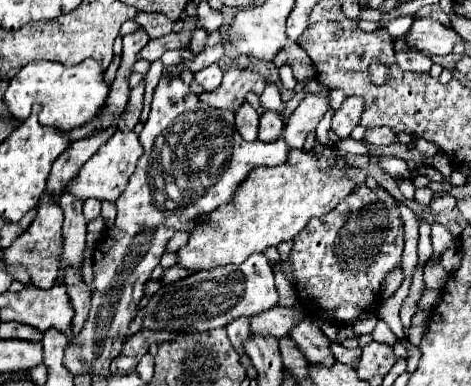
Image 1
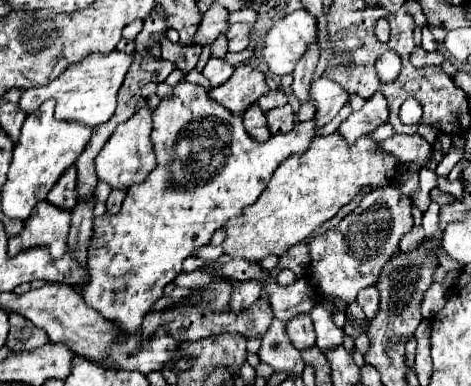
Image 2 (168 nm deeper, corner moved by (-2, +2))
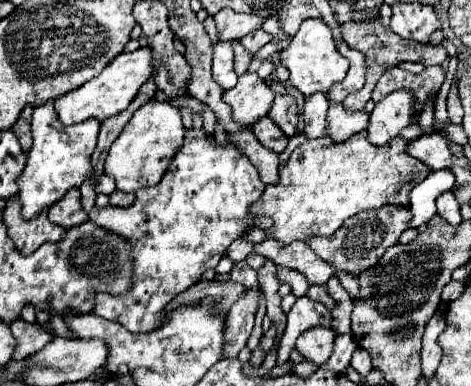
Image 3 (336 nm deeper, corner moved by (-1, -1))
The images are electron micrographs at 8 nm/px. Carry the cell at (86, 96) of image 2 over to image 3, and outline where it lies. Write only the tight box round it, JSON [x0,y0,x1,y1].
[55,48,157,124]

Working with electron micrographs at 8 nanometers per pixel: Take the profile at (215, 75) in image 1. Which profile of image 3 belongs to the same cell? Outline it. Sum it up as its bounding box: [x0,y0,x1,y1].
[213,40,237,90]

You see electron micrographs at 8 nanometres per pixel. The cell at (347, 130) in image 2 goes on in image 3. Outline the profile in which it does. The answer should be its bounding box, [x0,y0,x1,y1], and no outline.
[369,90,417,144]

